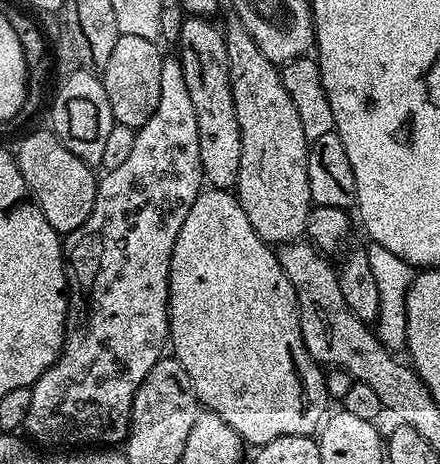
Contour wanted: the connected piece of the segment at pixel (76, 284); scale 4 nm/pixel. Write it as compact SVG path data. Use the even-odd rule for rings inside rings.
M169 57L162 58L161 68L159 69L159 105L155 105L155 113L151 113L151 117L147 121L147 125L136 128L137 136L135 137L135 146L132 147L131 153L127 157L127 161L123 161L123 165L117 166L116 169L105 171L98 178L97 192L95 193L95 205L91 205L91 217L87 217L87 221L83 221L83 225L79 225L79 229L68 232L63 239L63 254L65 256L65 274L67 276L67 294L69 296L69 308L65 314L65 343L61 347L61 356L51 366L42 373L36 381L33 382L31 388L31 409L27 409L27 417L25 418L24 430L29 431L28 438L34 444L41 443L77 443L73 445L121 445L126 442L129 433L129 418L132 413L132 405L135 401L135 393L139 389L139 385L143 381L143 377L147 377L147 373L151 373L151 365L155 365L167 351L169 338L169 262L173 256L175 249L175 241L179 237L179 229L183 229L183 221L187 221L187 213L191 213L191 205L195 205L197 196L203 190L203 176L201 173L201 162L199 161L199 125L195 125L195 105L191 105L191 93L187 93L187 81L183 81L183 69L181 68L180 58Z

